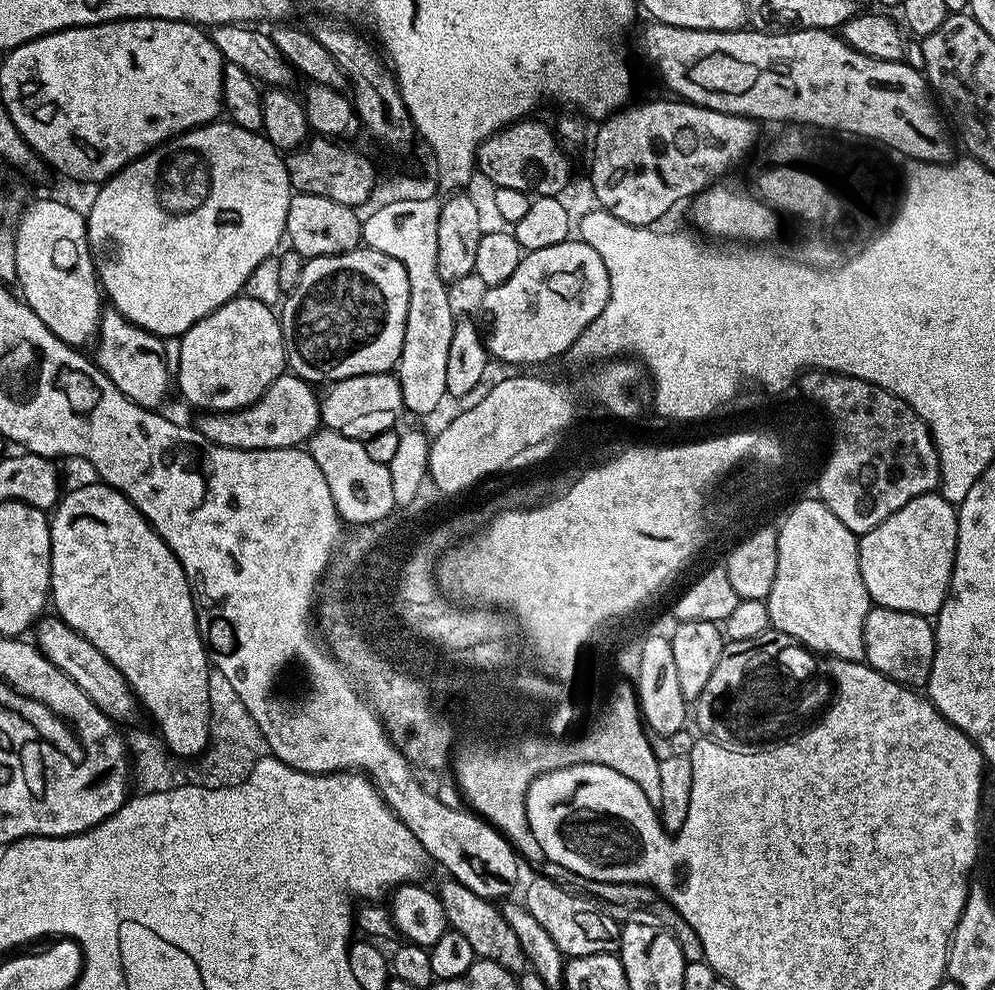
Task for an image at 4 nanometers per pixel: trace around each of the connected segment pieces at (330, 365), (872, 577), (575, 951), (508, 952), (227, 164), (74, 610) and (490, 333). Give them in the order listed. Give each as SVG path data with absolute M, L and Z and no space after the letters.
M361 246L341 256L308 260L302 278L298 278L298 286L283 297L278 312L287 367L316 386L323 380L333 382L355 375L391 373L397 367L403 346L409 297L410 284L402 262L378 250Z
M939 491L927 492L918 498L910 498L910 502L902 506L902 510L894 510L894 514L886 518L886 522L874 526L874 530L859 537L862 582L866 582L866 590L873 605L929 618L935 617L942 602L948 597L948 587L952 581L952 567L958 542L956 513L954 505L946 502L946 498L942 498Z
M537 875L535 879L528 885L527 883L523 885L525 888L522 903L538 920L539 925L550 934L557 943L558 950L564 953L565 957L589 956L599 952L619 953L621 921L618 922L614 917L607 916L602 910L603 907L597 906L583 895L568 892L542 875Z
M451 878L445 881L445 884L438 888L438 895L446 910L451 931L462 934L469 940L470 946L474 946L474 954L477 958L498 962L498 966L502 966L507 972L513 974L524 972L526 961L521 943L511 930L510 923L503 917L501 909L493 901L474 894L474 890L466 890L462 882Z
M224 118L217 119L211 124L201 124L200 127L191 128L188 132L182 133L181 136L174 136L171 140L166 140L164 143L156 145L156 147L150 149L146 155L140 156L134 162L127 164L121 172L115 172L111 178L103 181L103 183L101 183L97 188L100 189L97 190L96 197L92 200L92 205L90 205L89 208L86 208L86 219L88 222L88 249L92 255L92 264L96 268L96 279L100 281L103 295L106 297L107 303L111 305L113 309L120 312L130 323L134 323L141 327L142 330L149 331L150 334L161 338L169 338L168 336L179 338L183 336L186 330L190 330L190 326L194 326L194 322L206 318L206 314L218 310L218 306L230 302L235 298L235 296L241 295L241 293L244 292L244 284L250 278L250 274L254 274L254 270L258 270L258 266L262 262L271 260L277 255L278 249L281 247L281 245L279 246L280 240L282 244L282 241L285 239L286 210L290 210L290 198L294 195L293 186L288 177L288 165L280 149L275 148L275 146L273 146L273 144L271 144L260 132L242 130L242 126L233 124Z
M103 482L96 484L84 484L81 488L76 488L72 493L65 495L57 503L50 516L52 529L50 530L50 574L52 575L52 586L50 589L50 604L54 609L55 615L72 627L73 630L82 638L86 638L106 658L110 658L113 666L122 673L126 682L132 688L136 699L140 701L141 709L145 713L152 715L154 723L160 727L158 736L166 745L166 748L173 757L193 756L199 757L205 749L209 747L209 736L211 734L211 692L207 688L207 674L210 669L210 657L208 649L204 647L204 639L200 636L200 628L196 625L196 611L192 601L192 591L188 585L186 574L178 562L178 558L166 546L162 539L144 515L122 495L117 488L111 488Z
M569 238L558 242L558 246L546 246L546 250L534 250L521 255L518 270L514 270L514 274L510 274L510 278L506 278L504 284L487 289L485 297L482 298L482 306L478 313L478 327L481 336L484 337L484 348L493 361L501 360L504 364L544 364L547 360L562 355L563 352L565 355L571 349L572 343L582 334L582 330L586 330L586 326L590 326L590 322L594 322L594 318L602 314L609 294L610 282L606 274L606 266L602 266L602 258L598 258L598 250L590 250L590 246L586 246L579 238Z

